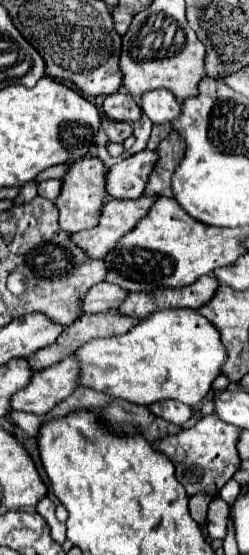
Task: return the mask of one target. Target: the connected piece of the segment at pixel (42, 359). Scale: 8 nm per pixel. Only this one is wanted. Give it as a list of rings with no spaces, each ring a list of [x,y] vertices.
[[[107,311],[107,313],[95,313],[95,315],[81,315],[73,325],[65,327],[59,339],[49,345],[39,349],[33,357],[29,357],[31,367],[45,369],[55,363],[59,363],[63,357],[73,355],[83,343],[97,339],[97,337],[111,337],[125,333],[133,325],[137,325],[139,319],[129,317],[129,315],[119,315],[117,311]]]

